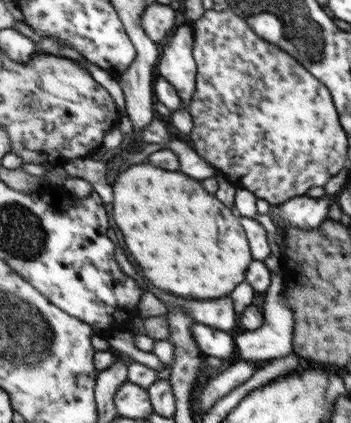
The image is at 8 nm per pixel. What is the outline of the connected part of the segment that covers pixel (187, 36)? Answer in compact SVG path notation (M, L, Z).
M184 24L164 44L163 55L156 65L159 75L176 90L183 104L190 104L196 88L196 61L192 49L194 31Z

